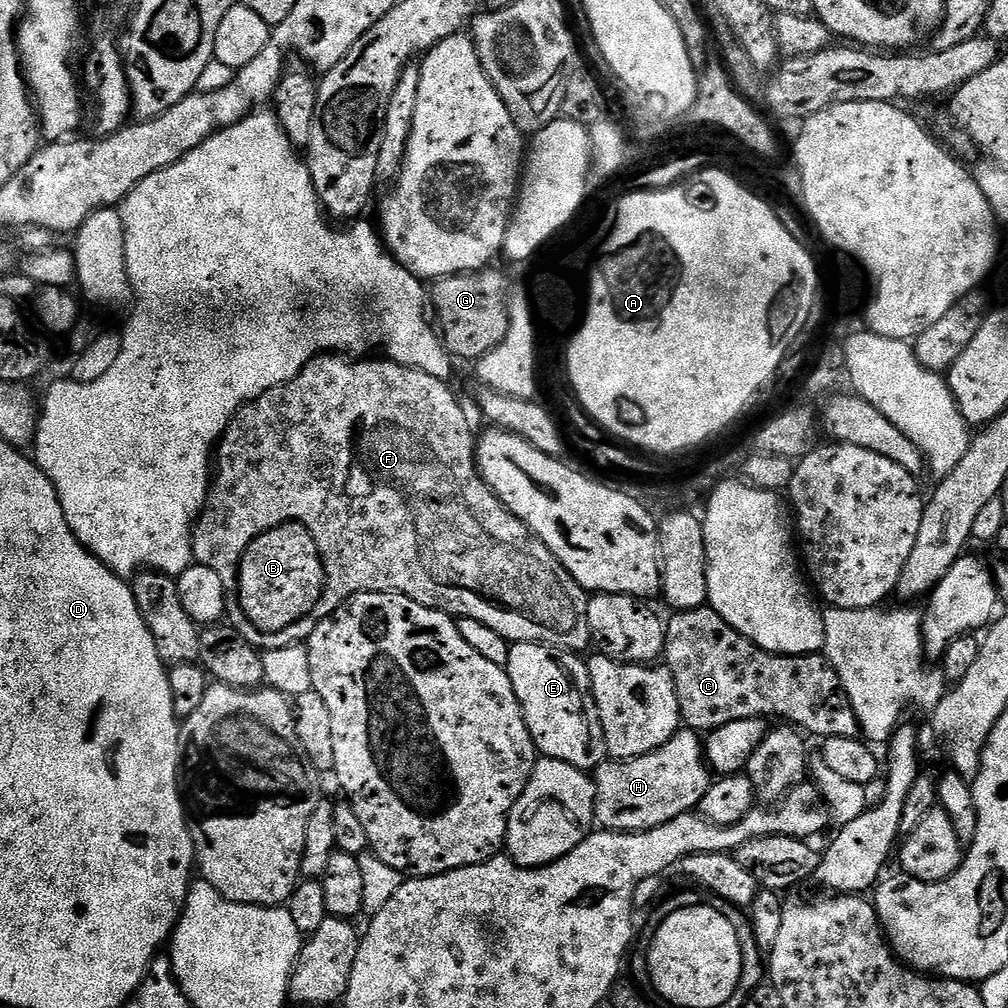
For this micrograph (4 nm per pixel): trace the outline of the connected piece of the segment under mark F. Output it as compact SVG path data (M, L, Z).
M321 354L315 356L305 368L290 381L289 384L282 386L274 386L270 390L266 390L266 394L262 394L258 398L254 398L248 404L242 405L234 414L234 418L226 426L226 430L220 435L219 444L214 448L214 471L211 481L208 486L208 497L204 503L204 509L200 511L200 516L196 519L192 530L192 555L195 563L213 568L222 578L225 586L231 585L237 579L237 568L240 565L240 560L243 557L244 551L252 542L263 532L269 531L271 528L278 527L279 524L290 523L296 521L302 526L308 528L310 534L317 543L317 550L320 551L321 562L324 563L324 588L318 598L317 605L310 610L308 616L302 617L295 625L281 632L274 633L270 636L270 644L273 648L284 648L288 644L307 641L308 635L316 629L316 624L322 622L330 614L334 614L349 598L356 595L357 592L400 592L404 596L410 597L414 602L418 602L427 608L439 608L441 612L448 613L453 618L463 618L466 620L477 620L482 622L482 626L490 626L490 630L494 630L498 634L502 634L502 638L509 642L518 644L548 644L551 648L562 648L566 652L574 652L577 654L583 653L584 647L589 647L592 644L592 635L590 634L590 622L588 621L588 601L589 593L584 591L581 584L573 578L566 570L566 566L562 566L562 562L558 562L558 558L554 558L554 554L547 548L533 532L529 532L528 527L511 512L502 501L490 490L490 486L480 477L480 469L476 466L476 446L478 443L477 437L472 437L472 428L468 425L468 416L464 413L464 408L460 405L460 400L454 393L448 389L449 385L445 381L434 378L434 374L426 374L417 368L410 366L402 366L396 364L387 358L379 358L380 360L372 360L376 358L356 358L351 364L351 359L345 358L340 354Z

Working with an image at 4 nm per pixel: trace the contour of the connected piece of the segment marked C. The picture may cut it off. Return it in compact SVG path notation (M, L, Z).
M711 606L678 612L669 617L664 630L662 660L674 678L680 719L689 729L707 734L726 726L726 722L738 722L742 718L758 720L781 716L784 719L781 721L803 730L809 737L857 738L861 735L854 706L844 693L840 675L832 669L827 656L783 656L777 652L762 650L754 642L740 636L738 630L731 628Z

